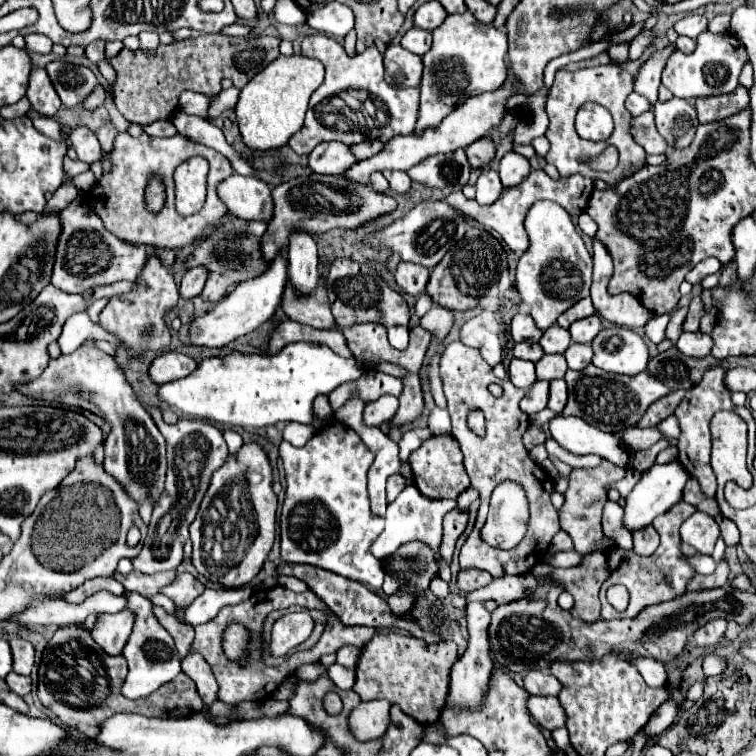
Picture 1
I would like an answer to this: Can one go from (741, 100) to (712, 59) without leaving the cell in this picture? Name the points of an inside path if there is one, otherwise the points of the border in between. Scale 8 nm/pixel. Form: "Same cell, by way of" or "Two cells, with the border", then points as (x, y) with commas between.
Two cells, with the border (694, 102), (697, 99), (700, 99), (701, 97), (712, 97), (732, 93), (733, 91), (736, 91), (738, 84)

